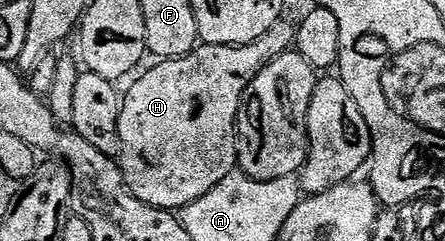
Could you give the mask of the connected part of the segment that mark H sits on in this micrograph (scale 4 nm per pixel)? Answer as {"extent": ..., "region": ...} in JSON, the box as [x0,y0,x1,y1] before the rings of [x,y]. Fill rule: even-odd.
{"extent":[118,20,296,211],"region":[[[279,20],[276,24],[272,24],[272,28],[268,28],[268,32],[264,32],[264,36],[252,40],[246,46],[208,46],[202,44],[188,56],[159,61],[154,64],[158,66],[152,67],[143,78],[135,77],[133,79],[135,82],[131,84],[130,91],[127,94],[125,91],[122,98],[122,111],[118,121],[120,124],[120,165],[127,188],[141,202],[154,206],[158,210],[181,211],[183,207],[200,200],[202,196],[212,191],[216,184],[220,184],[229,173],[236,170],[238,166],[238,109],[242,103],[242,94],[248,88],[248,84],[254,82],[254,77],[264,68],[268,68],[268,64],[272,64],[272,60],[276,60],[281,54],[291,53],[296,42],[296,26],[293,21],[291,23],[286,21]]]}

